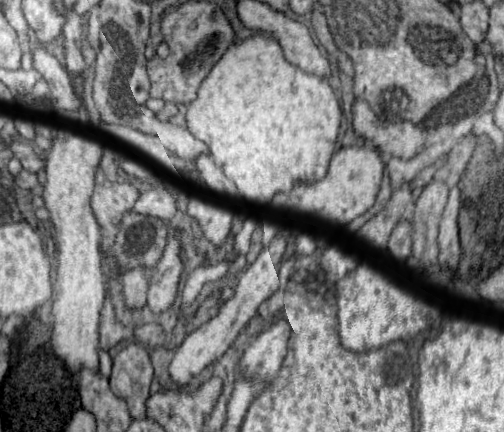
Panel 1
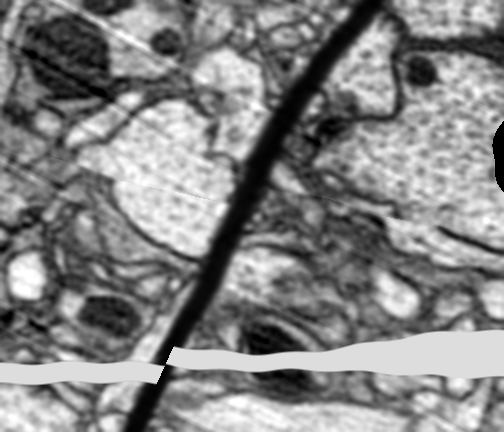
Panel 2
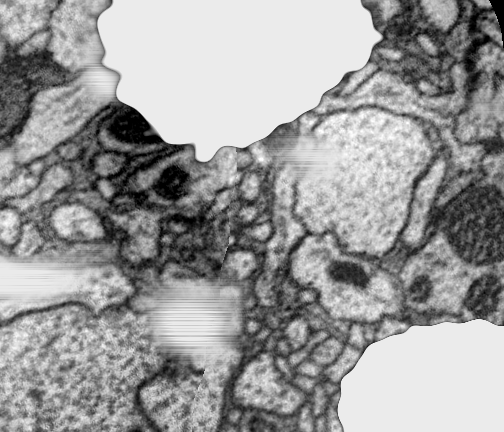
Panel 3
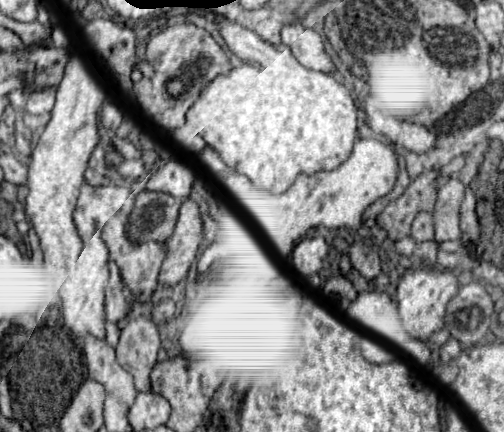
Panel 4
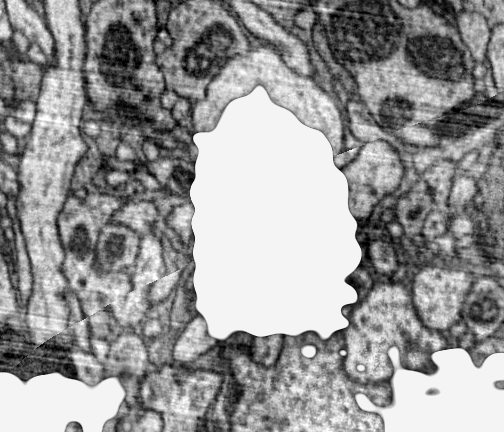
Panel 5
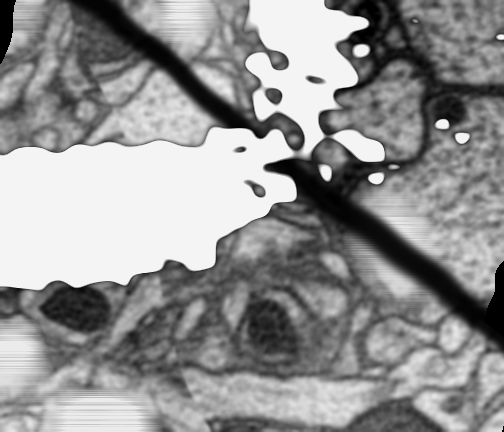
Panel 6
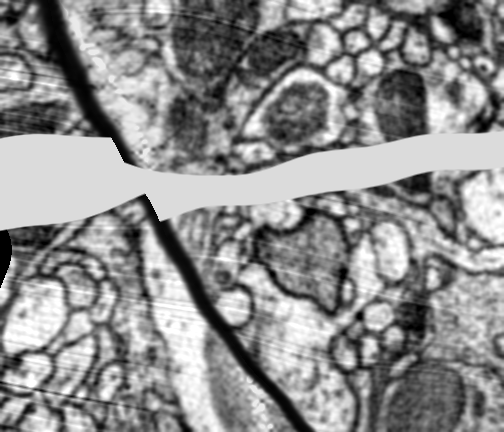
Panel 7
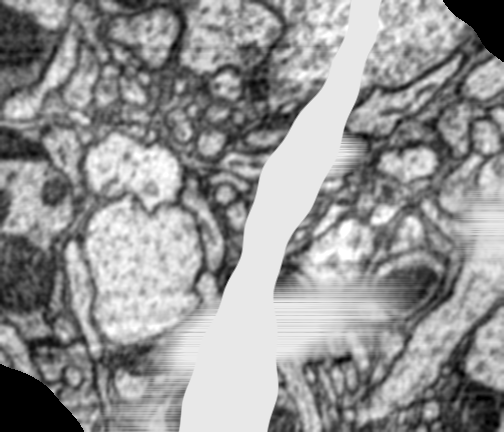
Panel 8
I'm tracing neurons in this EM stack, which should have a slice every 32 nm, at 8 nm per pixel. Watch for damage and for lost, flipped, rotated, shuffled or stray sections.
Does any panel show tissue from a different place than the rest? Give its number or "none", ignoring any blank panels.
7

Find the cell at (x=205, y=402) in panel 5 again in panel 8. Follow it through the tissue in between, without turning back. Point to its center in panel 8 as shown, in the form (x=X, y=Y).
(x=452, y=122)

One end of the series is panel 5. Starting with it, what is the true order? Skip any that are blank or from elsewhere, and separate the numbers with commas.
5, 4, 1, 6, 8, 2, 3

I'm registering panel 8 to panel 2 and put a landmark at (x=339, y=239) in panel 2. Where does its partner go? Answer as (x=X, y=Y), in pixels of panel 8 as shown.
(x=356, y=175)

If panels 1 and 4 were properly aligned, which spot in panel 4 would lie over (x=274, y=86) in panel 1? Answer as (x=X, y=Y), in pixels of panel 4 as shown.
(x=289, y=85)

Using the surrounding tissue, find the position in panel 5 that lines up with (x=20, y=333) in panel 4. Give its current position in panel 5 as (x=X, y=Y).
(x=9, y=337)

